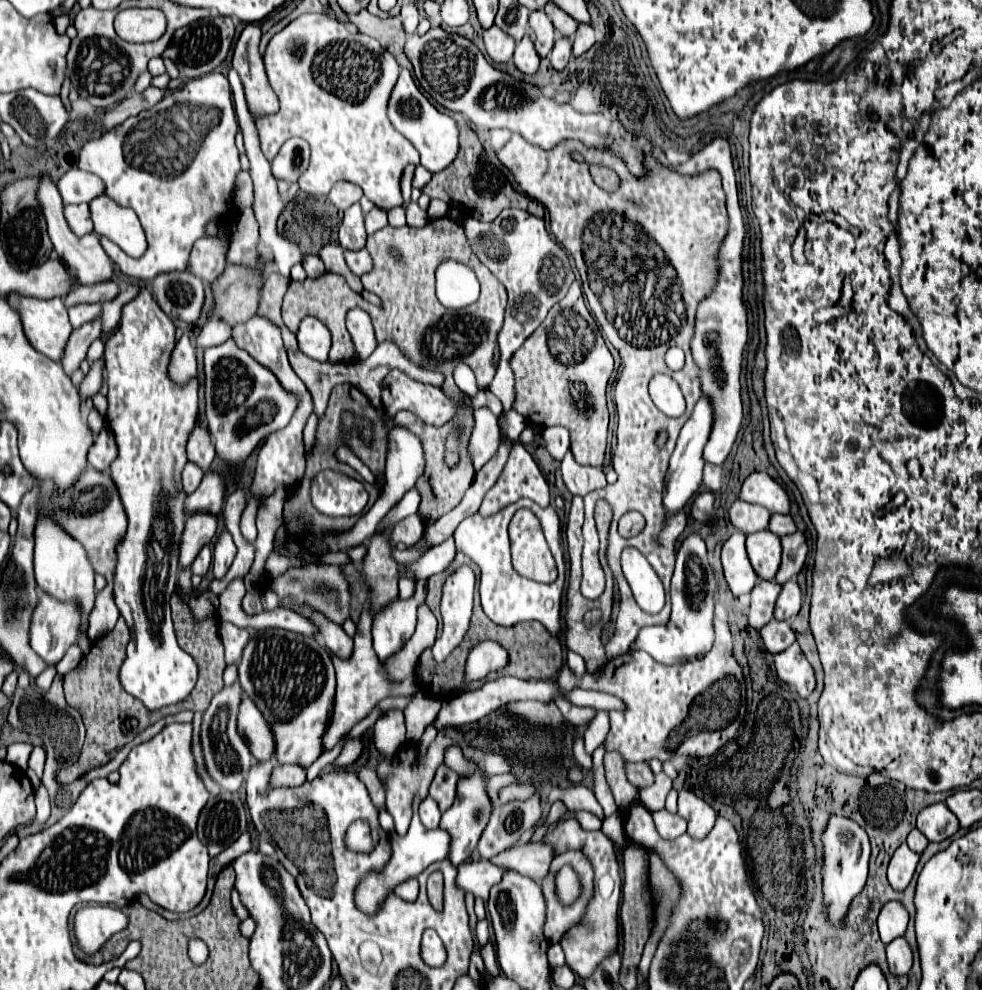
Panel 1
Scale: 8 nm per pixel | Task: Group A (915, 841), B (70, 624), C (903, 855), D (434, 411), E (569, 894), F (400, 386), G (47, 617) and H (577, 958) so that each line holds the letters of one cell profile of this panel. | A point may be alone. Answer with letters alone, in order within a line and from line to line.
A
B G
C
D F
E
H

